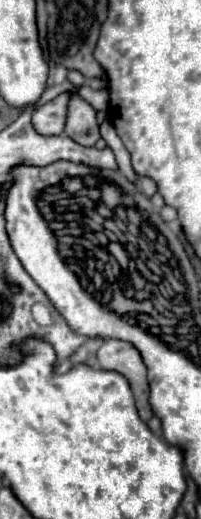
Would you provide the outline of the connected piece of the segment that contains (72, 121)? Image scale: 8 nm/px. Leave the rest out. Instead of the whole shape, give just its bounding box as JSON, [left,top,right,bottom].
[64,96,100,148]

